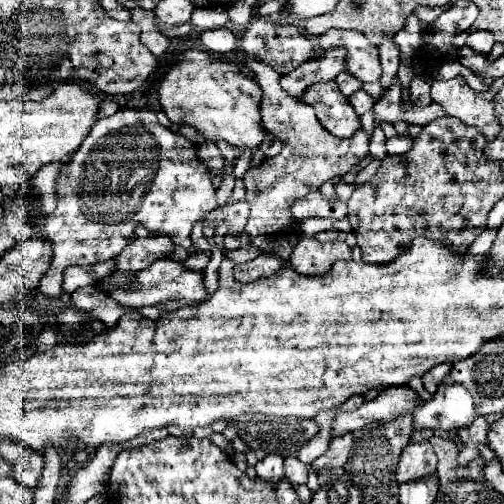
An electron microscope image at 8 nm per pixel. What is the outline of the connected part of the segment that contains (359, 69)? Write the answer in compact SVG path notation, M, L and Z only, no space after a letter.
M329 30L321 36L319 48L329 50L333 46L347 48L347 70L361 82L379 80L382 67L379 51L369 44L369 40L357 30Z

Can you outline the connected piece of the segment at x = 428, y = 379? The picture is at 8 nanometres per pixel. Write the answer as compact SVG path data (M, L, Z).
M439 364L437 368L431 368L425 376L423 376L423 384L425 384L425 390L429 392L429 394L435 394L435 390L437 390L437 386L441 384L441 380L449 374L449 370L451 370L453 366L451 364Z

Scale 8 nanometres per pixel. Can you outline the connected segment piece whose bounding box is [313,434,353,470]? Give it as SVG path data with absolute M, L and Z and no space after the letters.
M351 434L331 438L327 452L313 462L313 468L321 470L321 468L329 468L329 466L345 466L347 458L349 458L349 452L351 452L351 446L353 446L353 436Z

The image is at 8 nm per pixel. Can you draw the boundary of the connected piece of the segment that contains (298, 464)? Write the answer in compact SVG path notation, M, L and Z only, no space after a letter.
M285 458L285 480L291 484L307 484L307 466L297 458Z

